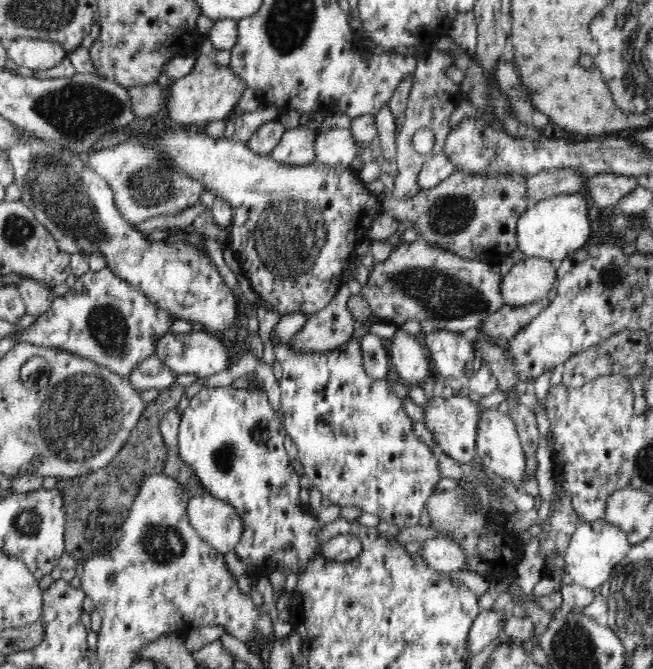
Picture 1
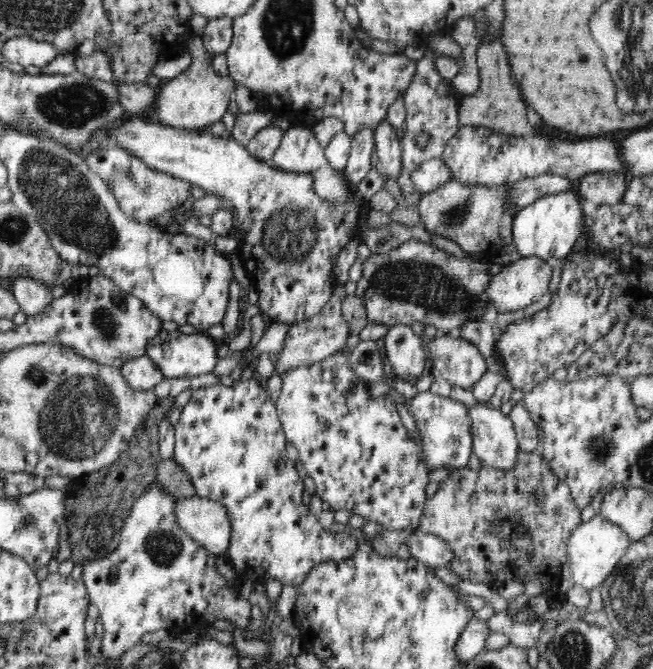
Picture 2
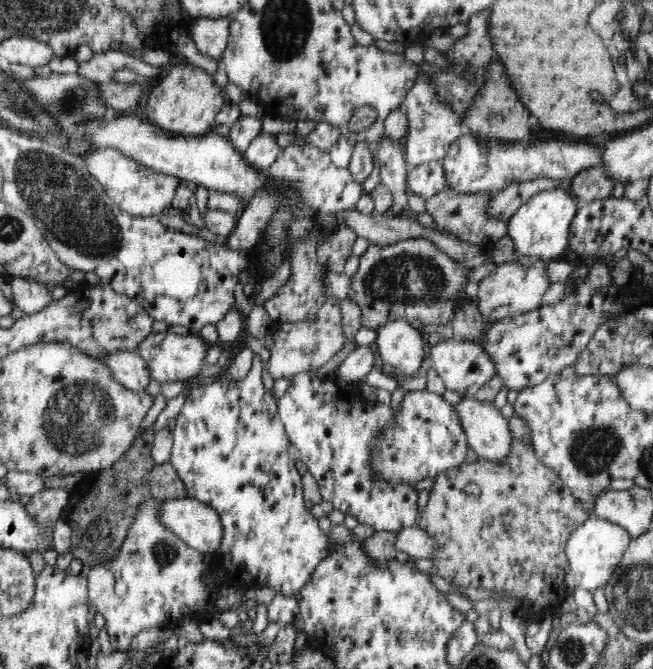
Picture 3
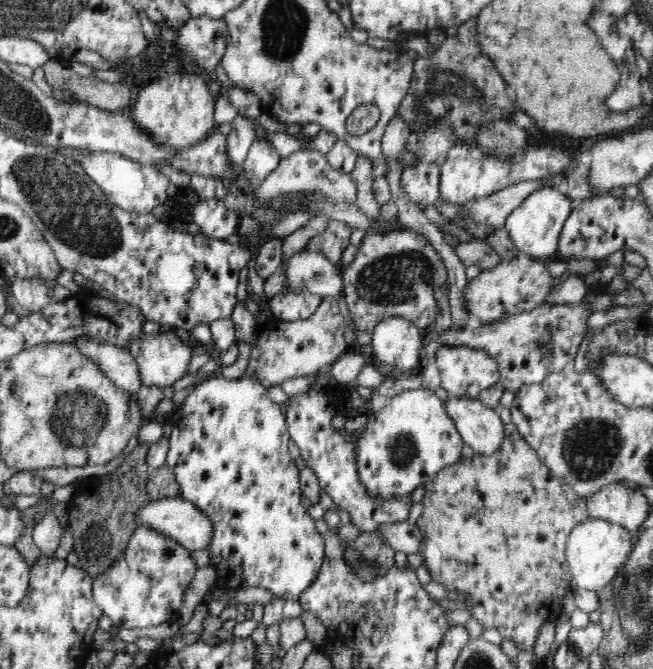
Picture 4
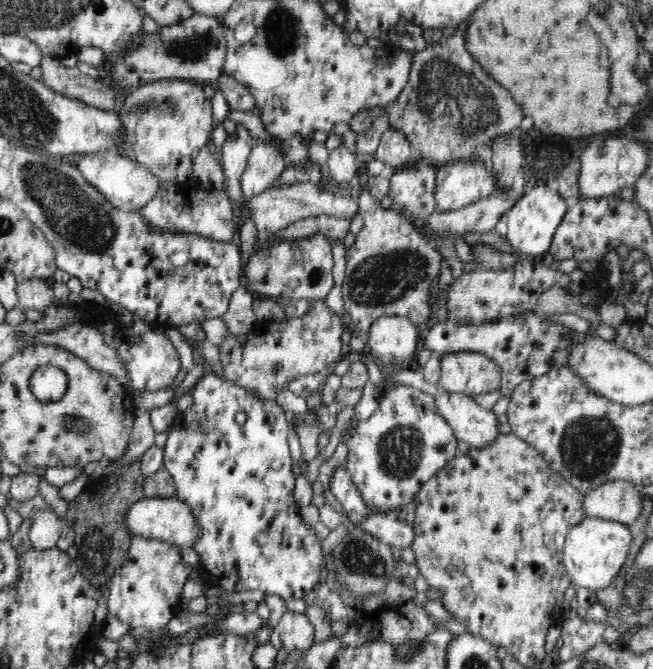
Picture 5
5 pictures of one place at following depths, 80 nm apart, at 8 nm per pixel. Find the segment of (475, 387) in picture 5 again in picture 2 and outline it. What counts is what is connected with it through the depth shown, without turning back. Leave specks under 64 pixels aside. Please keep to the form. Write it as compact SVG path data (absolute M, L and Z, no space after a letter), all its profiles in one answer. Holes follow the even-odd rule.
M440 333L432 340L425 339L430 350L432 371L452 387L471 390L488 371L488 363L477 345L462 339L456 333Z

